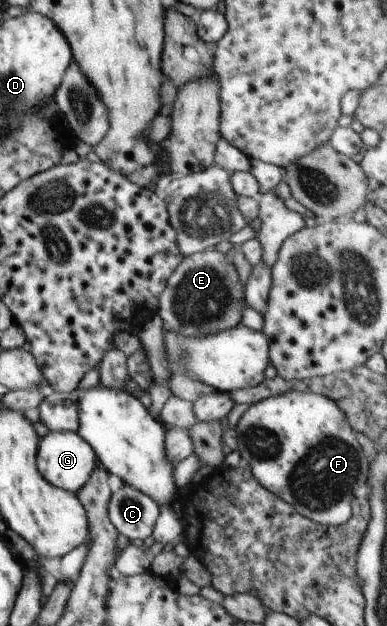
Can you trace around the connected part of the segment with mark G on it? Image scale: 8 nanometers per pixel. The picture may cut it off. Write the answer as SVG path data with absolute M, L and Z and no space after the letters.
M73 431L49 432L39 442L37 470L50 485L77 494L98 466L93 449Z

